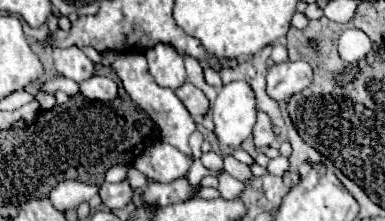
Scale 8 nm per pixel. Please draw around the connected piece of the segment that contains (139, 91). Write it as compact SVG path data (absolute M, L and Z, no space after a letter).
M122 52L114 64L112 64L114 72L120 76L122 84L124 84L124 90L128 92L128 96L132 98L134 104L138 104L160 128L160 136L164 142L176 146L180 152L184 152L186 156L192 158L192 152L190 152L190 146L188 146L188 136L196 130L196 124L190 116L190 112L186 110L186 106L178 100L178 96L174 94L174 90L170 88L162 88L154 82L152 74L148 72L148 64L146 64L146 58L142 54L136 54L136 52Z

